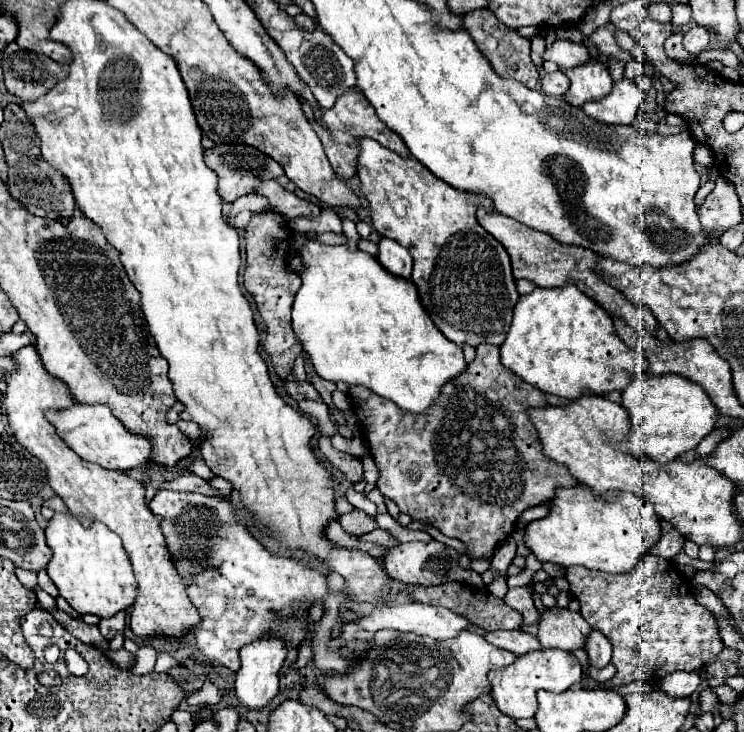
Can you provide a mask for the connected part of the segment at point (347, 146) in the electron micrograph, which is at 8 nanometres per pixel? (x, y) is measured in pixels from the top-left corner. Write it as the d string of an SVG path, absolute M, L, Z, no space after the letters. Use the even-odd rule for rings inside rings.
M356 86L348 88L348 92L342 94L342 96L336 100L334 108L328 108L328 110L326 110L326 108L320 108L322 120L324 120L324 124L326 124L326 130L324 130L324 124L320 126L320 122L314 118L314 108L312 108L310 104L306 104L306 100L302 100L302 96L298 96L306 118L310 120L314 132L320 136L320 140L322 140L322 144L324 144L324 150L326 150L326 156L328 156L334 172L336 172L340 178L350 178L350 176L356 174L356 156L358 156L358 144L356 144L356 140L358 140L360 136L374 138L374 140L378 140L380 144L384 144L386 148L398 152L400 156L410 156L410 152L408 152L406 144L402 142L402 138L400 138L396 132L392 132L392 130L376 116L374 108L372 108L370 102L364 98L364 94L362 94L362 92L356 92L356 90L358 90Z

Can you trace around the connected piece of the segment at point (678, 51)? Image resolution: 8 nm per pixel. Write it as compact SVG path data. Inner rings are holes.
M674 32L668 40L666 40L666 54L672 58L672 60L678 60L678 62L694 62L694 58L682 48L682 32Z

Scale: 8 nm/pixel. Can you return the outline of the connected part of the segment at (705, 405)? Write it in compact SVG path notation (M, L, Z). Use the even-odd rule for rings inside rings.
M648 372L636 376L622 392L622 406L626 408L632 424L626 452L652 458L658 464L668 464L688 450L696 450L700 440L708 436L718 422L718 408L702 386L682 376L650 376Z

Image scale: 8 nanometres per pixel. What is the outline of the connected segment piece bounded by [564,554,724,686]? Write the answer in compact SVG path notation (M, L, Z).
M642 556L638 566L624 574L606 574L584 566L572 566L564 576L570 582L572 596L580 602L580 614L594 630L602 630L614 648L612 664L616 666L616 676L606 686L620 686L632 680L660 680L674 670L694 672L706 662L716 660L724 648L714 614L696 602L684 576L676 572L672 562L660 556Z

